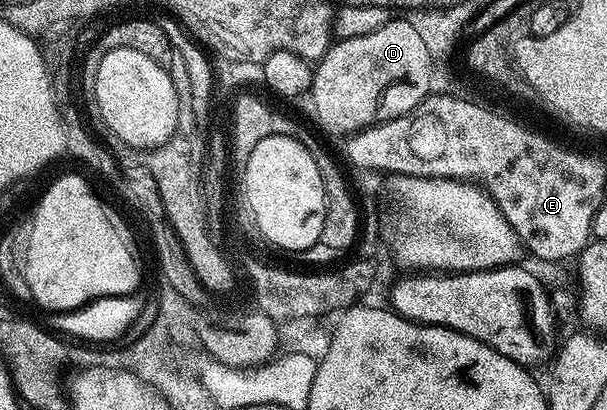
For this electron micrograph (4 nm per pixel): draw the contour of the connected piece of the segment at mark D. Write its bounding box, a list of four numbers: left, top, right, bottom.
[309,19,433,135]

